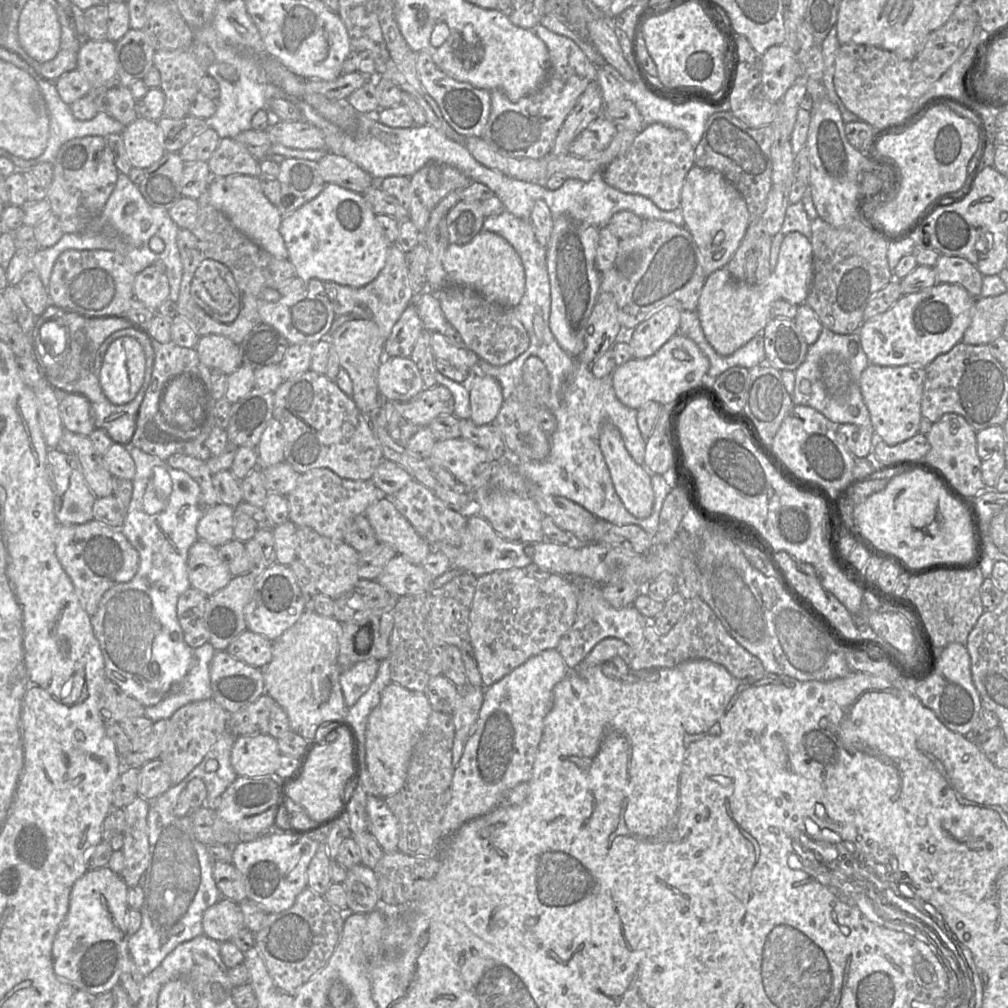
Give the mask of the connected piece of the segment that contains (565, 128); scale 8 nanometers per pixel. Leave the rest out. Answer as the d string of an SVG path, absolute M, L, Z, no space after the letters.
M594 79L565 119L548 155L568 153L570 143L602 115L603 110L604 102L601 91Z

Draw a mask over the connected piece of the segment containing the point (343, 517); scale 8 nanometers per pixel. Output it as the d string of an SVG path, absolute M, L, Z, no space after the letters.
M315 468L301 473L295 488L286 496L289 520L297 527L310 527L318 534L344 540L346 528L378 498L384 497L370 480L353 480L338 476L328 468Z

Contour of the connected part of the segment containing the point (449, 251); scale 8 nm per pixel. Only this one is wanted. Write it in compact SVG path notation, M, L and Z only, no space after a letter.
M456 192L449 193L432 210L428 224L420 232L429 251L424 292L436 292L446 285L461 286L474 290L496 304L512 309L519 304L525 292L526 275L520 256L505 238L497 233L481 230L470 241L461 244L448 243L441 237L437 246L437 226L458 201Z

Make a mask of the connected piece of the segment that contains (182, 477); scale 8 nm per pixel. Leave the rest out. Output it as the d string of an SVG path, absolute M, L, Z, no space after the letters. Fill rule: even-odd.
M132 445L125 446L129 450L129 453L134 460L136 473L132 479L133 492L131 501L125 513L124 523L120 530L138 552L139 567L135 576L130 581L118 584L104 593L99 602L97 612L91 617L91 624L103 655L105 675L107 680L115 683L121 688L122 691L139 701L145 707L144 717L150 719L152 722L156 722L161 719L169 719L178 709L186 704L212 699L213 696L210 684L210 663L216 650L209 643L206 643L198 648L190 647L184 641L183 631L177 618L178 599L187 589L191 587L187 568L188 552L191 546L198 540L196 531L197 524L208 507L203 502L203 496L201 494L199 484L186 472L170 467L166 460L162 460L156 456L147 454L137 447ZM172 683L181 684L181 690L175 695L167 695Z

